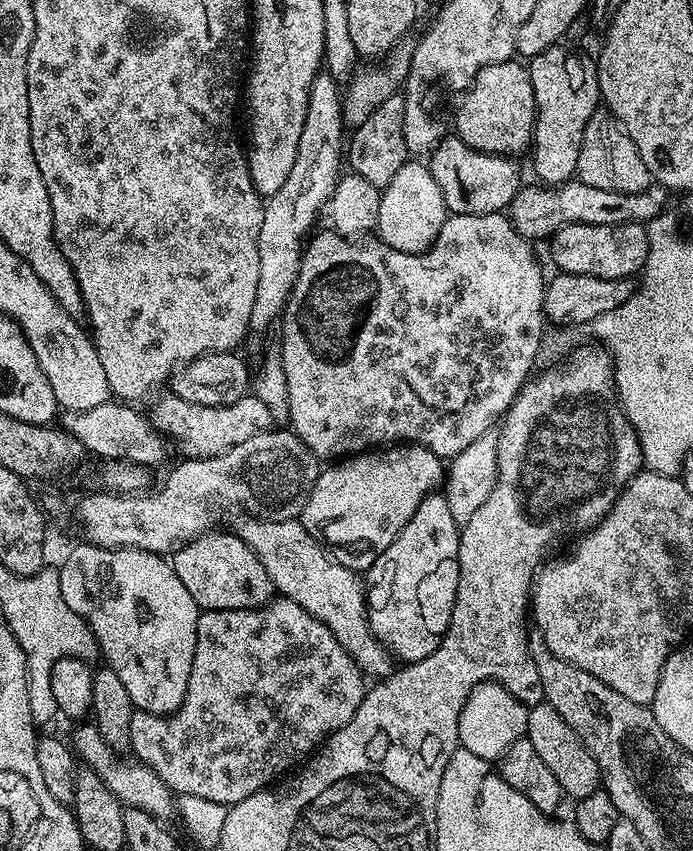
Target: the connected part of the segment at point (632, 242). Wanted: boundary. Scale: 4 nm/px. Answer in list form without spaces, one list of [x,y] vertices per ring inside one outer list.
[[[637,223],[614,226],[568,224],[552,235],[551,244],[552,260],[560,272],[593,276],[603,280],[635,277],[643,269],[648,257],[648,234],[645,225]]]

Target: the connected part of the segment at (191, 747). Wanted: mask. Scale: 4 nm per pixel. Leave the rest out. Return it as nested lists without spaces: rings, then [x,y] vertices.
[[[273,598],[263,604],[261,608],[214,610],[213,612],[204,610],[201,611],[198,618],[194,662],[190,666],[190,678],[182,706],[178,711],[171,712],[168,716],[155,716],[149,712],[133,711],[130,718],[130,750],[136,754],[134,755],[135,759],[139,763],[145,764],[150,770],[154,770],[154,774],[158,774],[158,778],[162,778],[162,782],[166,782],[166,786],[172,789],[173,793],[182,796],[194,794],[197,798],[206,798],[210,802],[231,806],[242,802],[242,798],[250,798],[250,794],[264,791],[277,778],[283,777],[289,770],[295,769],[305,758],[311,757],[321,742],[327,740],[342,726],[346,726],[346,722],[350,722],[350,718],[354,716],[354,710],[360,705],[365,691],[366,680],[360,667],[354,663],[350,654],[334,638],[332,631],[325,624],[318,622],[309,612],[302,610],[302,606],[298,606],[298,602]]]

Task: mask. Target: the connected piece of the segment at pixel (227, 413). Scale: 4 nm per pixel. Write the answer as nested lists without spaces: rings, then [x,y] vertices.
[[[165,394],[153,406],[150,419],[161,436],[180,443],[185,457],[198,460],[205,460],[208,456],[220,456],[273,427],[272,415],[266,402],[262,402],[254,394],[243,396],[238,402],[226,406],[198,406],[194,402],[186,402],[177,396]]]

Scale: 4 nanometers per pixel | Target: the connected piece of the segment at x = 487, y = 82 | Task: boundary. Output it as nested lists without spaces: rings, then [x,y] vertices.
[[[515,59],[498,62],[478,70],[463,93],[464,101],[456,112],[455,135],[471,146],[475,152],[491,152],[509,158],[515,152],[529,151],[534,139],[534,90],[528,77],[528,69]]]

